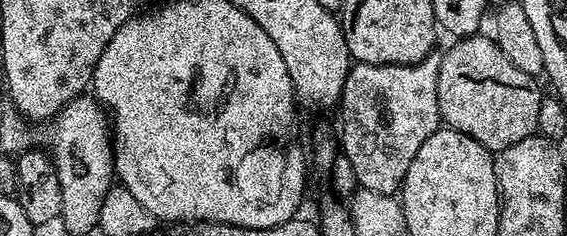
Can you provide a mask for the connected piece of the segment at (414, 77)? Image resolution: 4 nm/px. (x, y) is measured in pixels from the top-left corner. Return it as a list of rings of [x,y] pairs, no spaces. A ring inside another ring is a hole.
[[[431,52],[424,60],[420,60],[416,64],[408,64],[407,66],[377,66],[376,64],[368,64],[367,62],[354,62],[350,67],[348,76],[344,80],[344,88],[342,89],[342,97],[340,99],[340,107],[342,106],[342,134],[340,133],[340,154],[348,160],[348,164],[352,164],[352,172],[354,173],[355,183],[361,188],[370,189],[372,192],[380,194],[397,195],[402,189],[402,181],[408,172],[408,164],[412,164],[416,152],[420,152],[424,140],[428,140],[428,136],[432,136],[440,129],[440,115],[438,113],[438,77],[440,76],[440,64],[442,63],[442,54]]]

